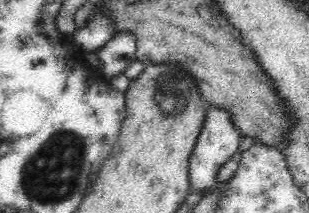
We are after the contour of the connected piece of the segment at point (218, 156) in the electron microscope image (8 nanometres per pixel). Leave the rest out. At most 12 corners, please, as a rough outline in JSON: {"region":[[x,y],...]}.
{"region":[[207,104],[190,156],[192,191],[213,186],[241,134],[230,114]]}

